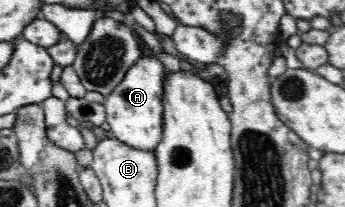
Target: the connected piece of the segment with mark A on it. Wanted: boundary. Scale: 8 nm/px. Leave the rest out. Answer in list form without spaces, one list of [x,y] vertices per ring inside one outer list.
[[[144,47],[143,50],[138,63],[126,75],[124,81],[106,97],[103,104],[106,108],[106,121],[109,123],[114,137],[132,149],[152,153],[163,136],[161,97],[162,81],[164,81],[166,71],[159,60],[156,60],[153,55],[149,55]]]

